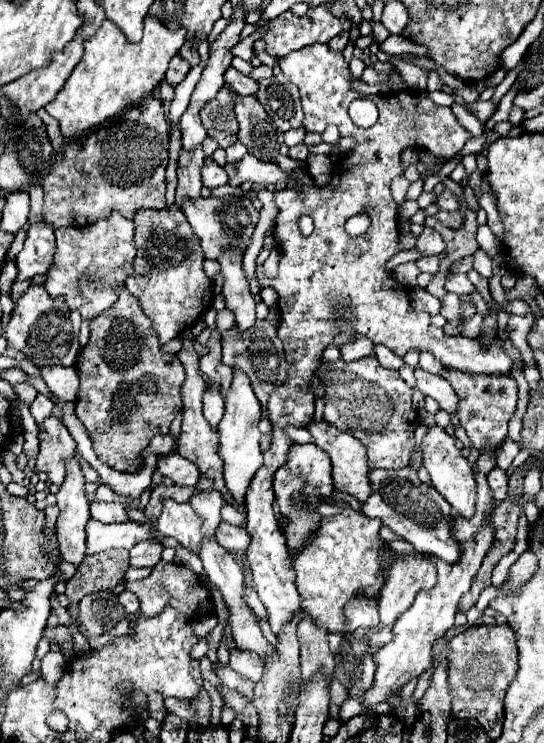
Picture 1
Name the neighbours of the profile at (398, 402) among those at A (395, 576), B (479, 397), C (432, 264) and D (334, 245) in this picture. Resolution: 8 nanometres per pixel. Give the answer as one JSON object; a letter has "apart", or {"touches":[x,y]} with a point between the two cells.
{"A":"apart","B":"apart","C":"apart","D":{"touches":[312,380]}}

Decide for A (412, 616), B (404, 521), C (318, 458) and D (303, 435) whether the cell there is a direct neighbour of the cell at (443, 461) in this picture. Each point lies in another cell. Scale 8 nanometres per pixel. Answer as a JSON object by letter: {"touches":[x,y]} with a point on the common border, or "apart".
{"A":{"touches":[475,501]},"B":{"touches":[444,499]},"C":"apart","D":"apart"}

